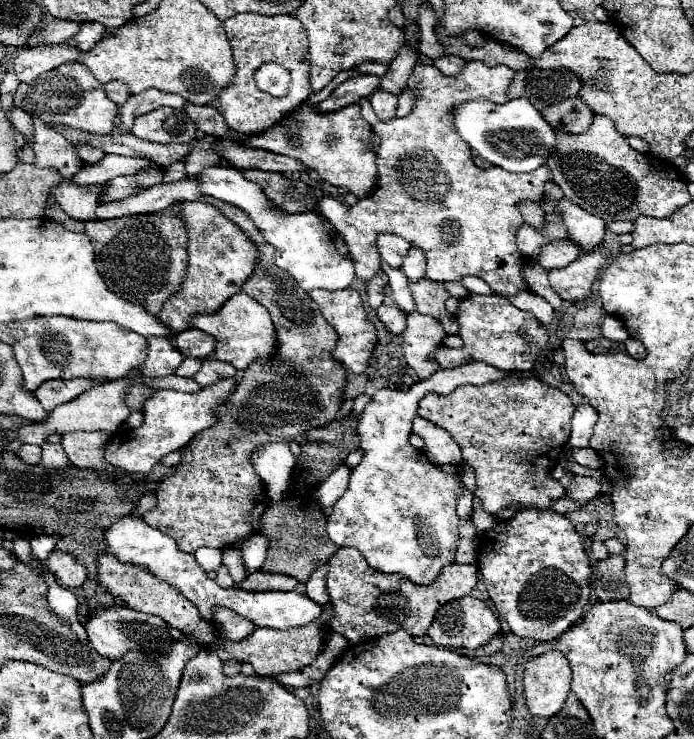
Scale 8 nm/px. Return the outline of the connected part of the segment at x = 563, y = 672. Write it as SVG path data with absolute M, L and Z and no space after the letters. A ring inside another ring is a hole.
M548 652L526 662L524 694L534 716L550 718L566 702L570 692L568 660L560 652Z

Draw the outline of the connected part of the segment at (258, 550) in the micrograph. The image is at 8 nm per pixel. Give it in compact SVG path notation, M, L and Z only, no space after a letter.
M252 536L246 542L242 542L244 562L248 572L256 572L262 568L264 558L268 554L268 538L266 536Z

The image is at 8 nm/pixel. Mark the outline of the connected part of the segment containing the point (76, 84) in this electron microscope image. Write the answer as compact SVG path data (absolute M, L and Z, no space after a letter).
M78 62L62 64L36 82L20 84L14 94L14 106L22 108L30 116L40 118L46 126L50 126L52 122L60 122L62 126L72 126L90 134L112 134L118 116L118 106L108 100L108 96L104 94L104 86L84 64Z

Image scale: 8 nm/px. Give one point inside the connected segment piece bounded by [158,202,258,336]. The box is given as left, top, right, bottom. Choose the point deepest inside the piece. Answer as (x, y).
(221, 257)

